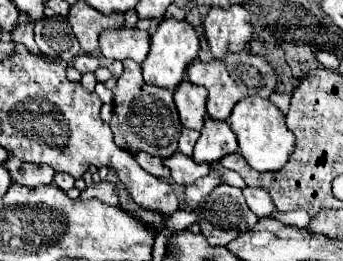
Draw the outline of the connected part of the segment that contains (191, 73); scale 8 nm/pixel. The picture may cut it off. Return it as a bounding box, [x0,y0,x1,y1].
[187,48,277,120]

